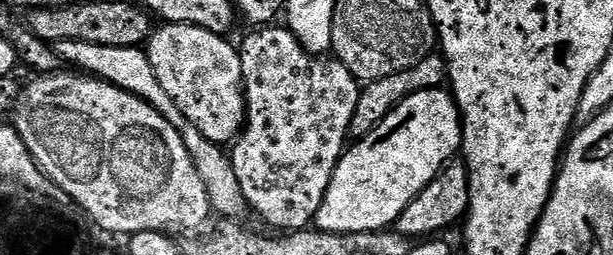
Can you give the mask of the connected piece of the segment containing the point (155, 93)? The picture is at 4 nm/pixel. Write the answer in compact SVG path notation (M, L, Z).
M63 40L56 43L56 52L62 63L71 65L86 75L100 78L103 82L110 82L112 86L118 86L120 90L131 92L135 97L149 102L165 119L179 132L191 160L195 164L195 172L199 172L199 180L203 180L203 188L207 188L209 197L209 209L214 215L222 214L225 220L245 220L250 217L249 201L243 196L243 188L239 188L239 176L235 176L233 159L225 154L218 143L207 140L183 112L179 112L179 104L163 92L163 84L159 84L159 76L155 76L155 68L151 68L151 60L148 53L141 48L107 48L103 44L79 44L75 40Z

